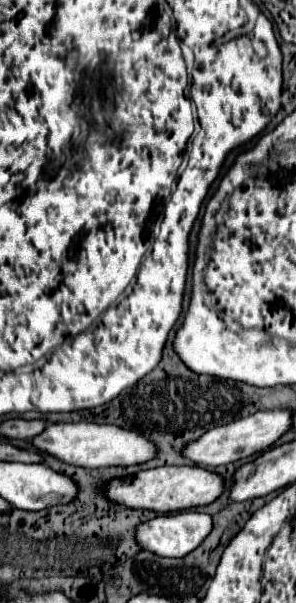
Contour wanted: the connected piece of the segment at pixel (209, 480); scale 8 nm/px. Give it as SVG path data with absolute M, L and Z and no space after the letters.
M182 465L182 467L156 467L148 471L140 471L134 477L124 477L112 481L112 501L120 501L120 505L148 509L156 513L172 513L190 507L202 507L214 503L224 493L224 477L202 469L198 465Z

